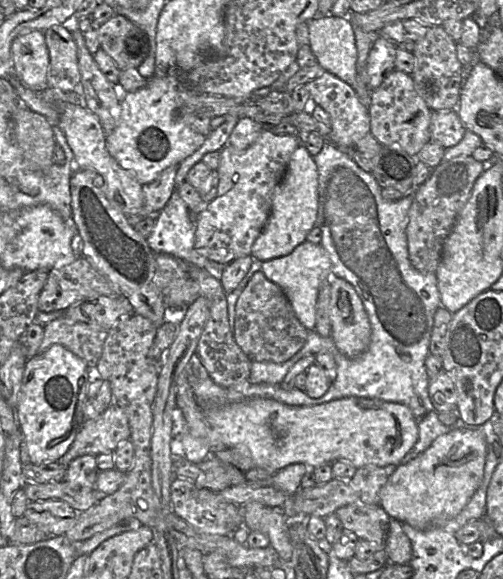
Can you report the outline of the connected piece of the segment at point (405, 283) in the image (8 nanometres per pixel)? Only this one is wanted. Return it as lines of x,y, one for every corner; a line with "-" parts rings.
330,140
325,141
321,151
313,156
313,160
318,171
318,212
315,227
321,230
321,245
329,255
331,273
350,283
362,301
371,326
370,344
364,353
350,359
338,351
330,336
322,337
315,330
308,331
304,346
297,352
299,354
297,361
307,355
331,353
337,365
336,379
330,384
327,392
316,399
295,387
285,390
280,384
252,384
248,380
223,388
212,381
197,355
194,354
186,366
186,372
196,403
203,412
205,407
222,406
254,398
273,399
290,406
314,406
355,396
403,404
419,420
435,411
428,395
429,378
425,359
429,354
434,314
441,306
441,299
436,273
421,273
409,260
406,227
413,193
404,194
405,197
397,202
386,201
381,195
382,188
372,173
362,170
347,153

